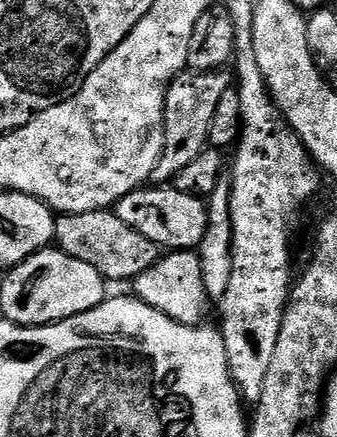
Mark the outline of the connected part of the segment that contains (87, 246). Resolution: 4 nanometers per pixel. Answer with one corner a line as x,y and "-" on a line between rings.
113,210
67,212
58,215
55,219
55,244
60,251
65,252
71,258
79,258
79,262
87,262
87,266
95,266
95,270
99,270
99,274
109,282
113,282
113,280
132,282
137,279
139,274
143,274
143,270
147,270
163,255
160,246
143,238
143,234
139,234
139,230
131,230
131,226
120,221
116,211

